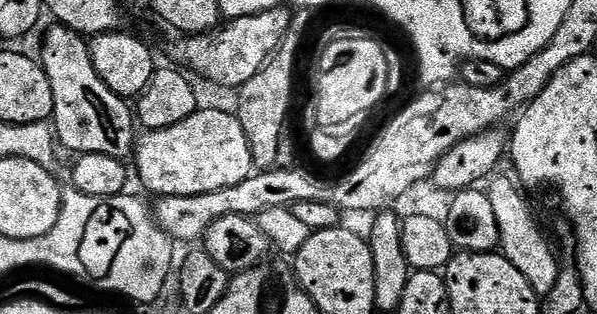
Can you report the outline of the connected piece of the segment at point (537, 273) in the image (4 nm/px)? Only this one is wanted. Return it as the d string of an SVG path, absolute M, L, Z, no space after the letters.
M495 178L488 180L487 194L499 227L500 254L504 255L507 261L511 261L511 265L515 265L515 269L519 269L523 277L527 277L527 285L531 285L535 294L539 297L547 296L551 293L551 289L555 289L555 281L562 270L557 264L556 257L553 256L553 247L545 240L545 235L541 232L528 201L521 196L522 188L512 178L511 180Z

